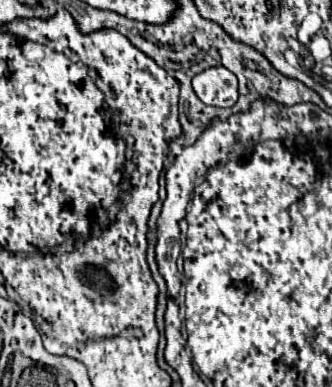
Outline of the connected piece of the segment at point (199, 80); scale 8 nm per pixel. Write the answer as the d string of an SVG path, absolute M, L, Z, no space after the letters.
M223 66L207 68L193 78L193 90L201 102L209 106L233 106L239 98L237 78Z

